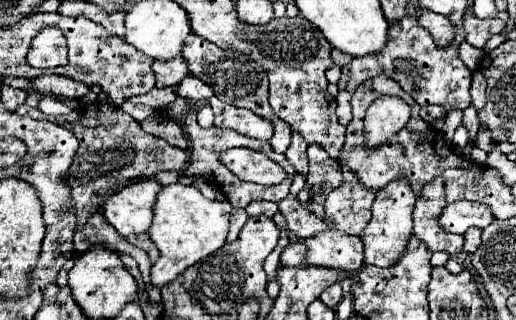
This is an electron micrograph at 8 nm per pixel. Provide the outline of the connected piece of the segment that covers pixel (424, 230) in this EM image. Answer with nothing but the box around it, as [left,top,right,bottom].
[414,179,464,255]

